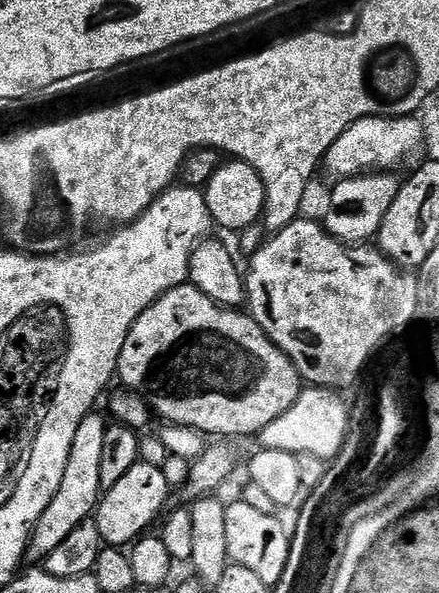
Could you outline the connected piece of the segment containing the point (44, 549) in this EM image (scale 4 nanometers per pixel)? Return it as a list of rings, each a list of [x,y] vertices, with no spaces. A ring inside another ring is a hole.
[[[91,413],[80,421],[80,429],[76,429],[76,437],[72,441],[72,453],[68,453],[68,465],[64,468],[64,477],[60,480],[60,489],[56,489],[56,497],[48,504],[48,509],[40,513],[40,521],[30,534],[30,544],[26,547],[25,562],[30,565],[41,564],[42,560],[61,545],[64,537],[80,525],[80,521],[91,518],[97,512],[99,502],[104,494],[100,485],[100,457],[104,449],[104,433],[108,426],[98,413]]]

